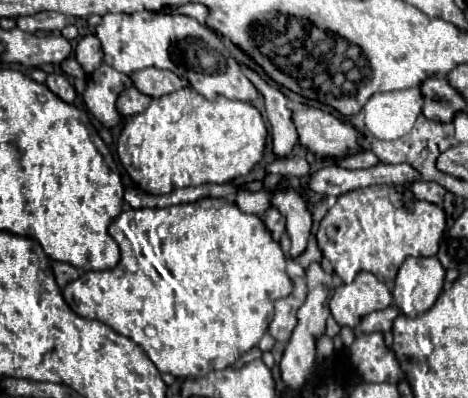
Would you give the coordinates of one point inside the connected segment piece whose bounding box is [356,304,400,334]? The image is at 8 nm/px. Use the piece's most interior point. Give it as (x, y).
(381, 321)

